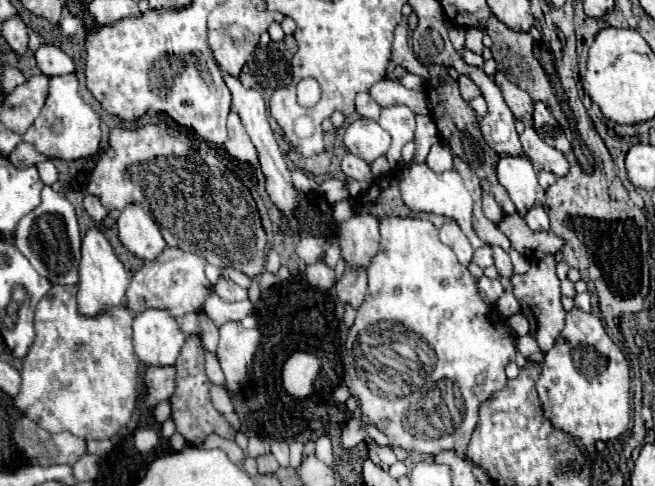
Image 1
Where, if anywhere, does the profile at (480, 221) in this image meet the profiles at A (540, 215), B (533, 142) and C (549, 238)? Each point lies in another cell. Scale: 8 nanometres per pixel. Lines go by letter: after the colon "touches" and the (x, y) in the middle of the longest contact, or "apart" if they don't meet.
A: apart
B: apart
C: touches (505, 235)

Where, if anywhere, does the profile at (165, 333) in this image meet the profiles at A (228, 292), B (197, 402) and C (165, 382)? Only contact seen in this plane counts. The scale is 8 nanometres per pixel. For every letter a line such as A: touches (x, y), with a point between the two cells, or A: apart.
A: apart
B: touches (181, 349)
C: touches (161, 365)

